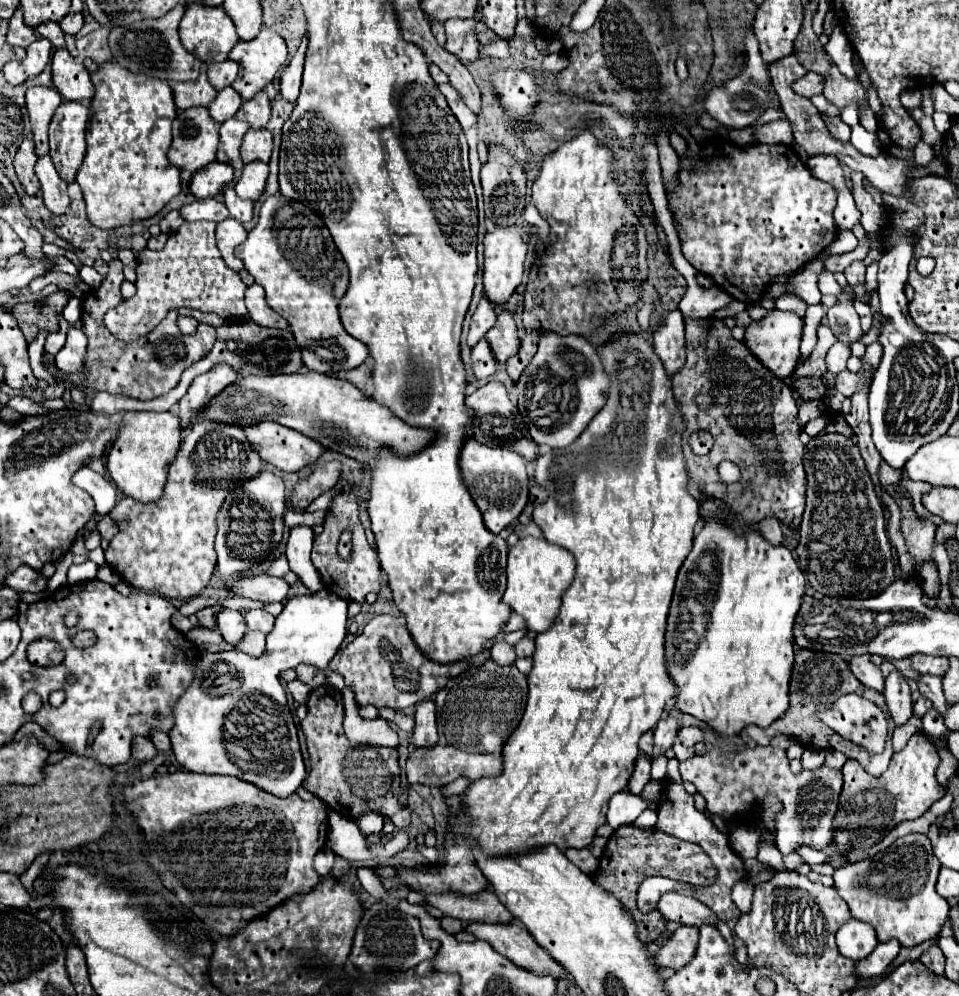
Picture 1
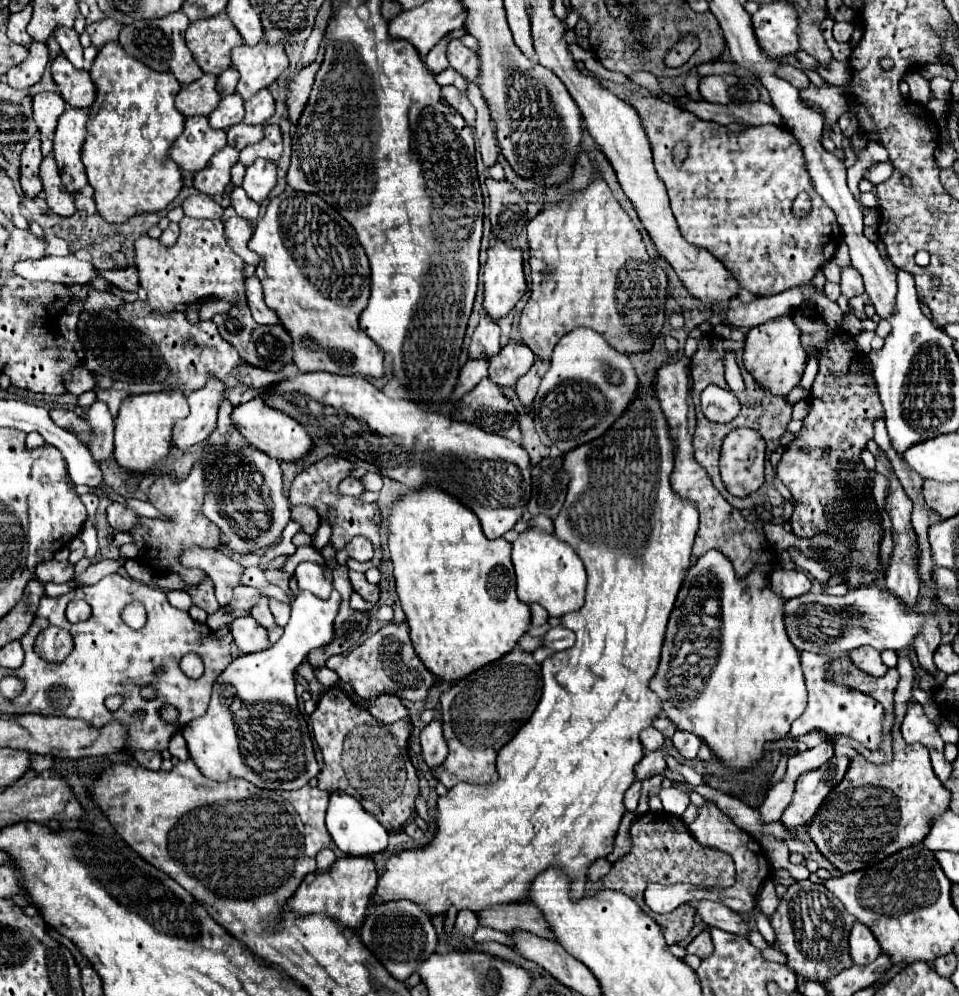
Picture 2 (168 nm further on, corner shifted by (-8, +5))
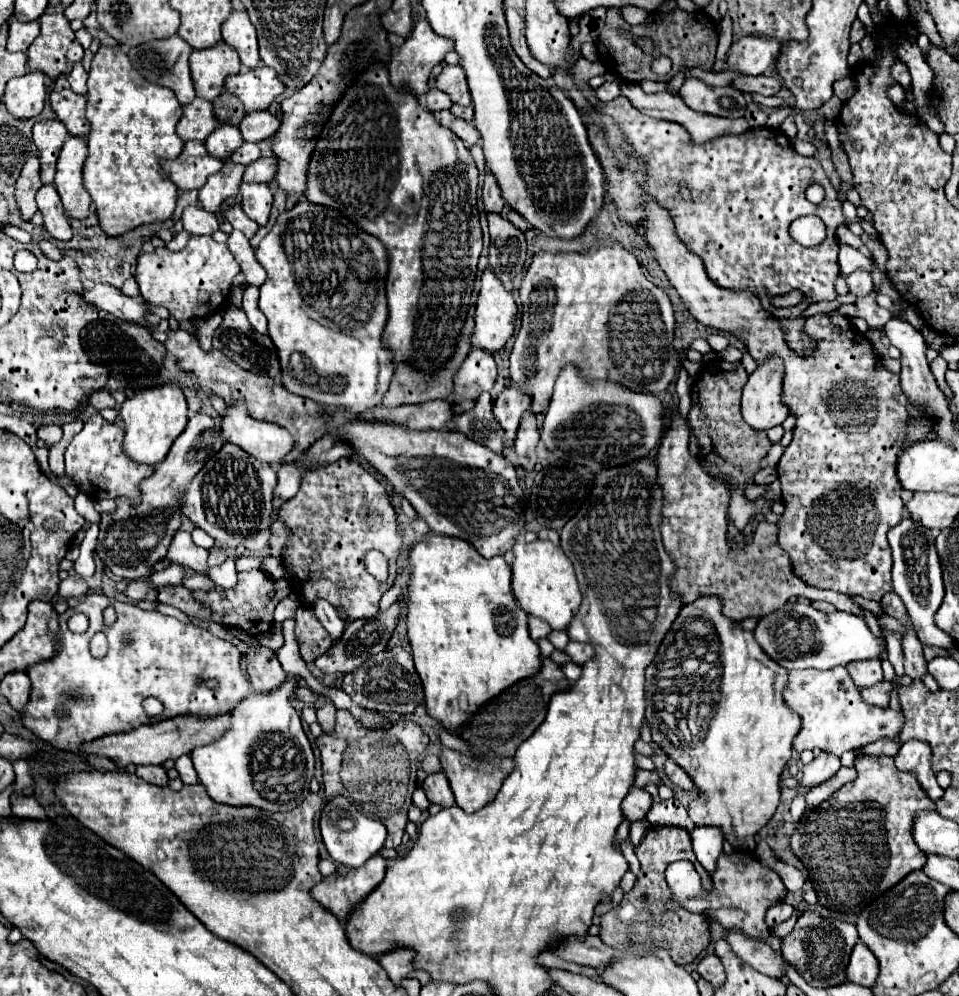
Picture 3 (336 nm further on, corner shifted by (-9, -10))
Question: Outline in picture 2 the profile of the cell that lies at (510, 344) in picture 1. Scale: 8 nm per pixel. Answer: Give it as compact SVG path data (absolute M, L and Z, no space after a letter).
M508 343L496 357L490 359L488 377L500 387L514 387L518 377L526 375L534 365L536 355L522 343Z

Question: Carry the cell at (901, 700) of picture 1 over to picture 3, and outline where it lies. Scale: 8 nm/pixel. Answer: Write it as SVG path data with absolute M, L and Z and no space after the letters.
M907 740L897 756L895 756L895 766L899 770L913 770L917 772L919 784L923 784L927 796L933 796L933 800L939 800L943 796L943 788L935 780L935 772L931 768L931 746L923 740Z

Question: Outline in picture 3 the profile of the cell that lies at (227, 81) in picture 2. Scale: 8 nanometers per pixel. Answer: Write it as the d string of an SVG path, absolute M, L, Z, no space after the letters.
M223 92L219 98L213 100L213 112L215 118L219 120L219 124L239 124L245 118L245 108L239 102L237 96L233 96L231 92Z

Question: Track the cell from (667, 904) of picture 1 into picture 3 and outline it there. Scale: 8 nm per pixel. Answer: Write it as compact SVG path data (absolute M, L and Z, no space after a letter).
M731 930L725 932L725 940L741 960L745 960L753 968L757 968L761 974L767 974L773 978L783 976L783 962L785 960L781 958L781 954L773 952L771 946L767 946L765 942L749 938L739 932L731 932Z

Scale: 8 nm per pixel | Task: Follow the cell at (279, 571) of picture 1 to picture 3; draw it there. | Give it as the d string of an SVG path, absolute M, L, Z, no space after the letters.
M241 557L236 560L236 569L238 572L249 571L252 568L259 568L262 563L262 558L259 557Z

